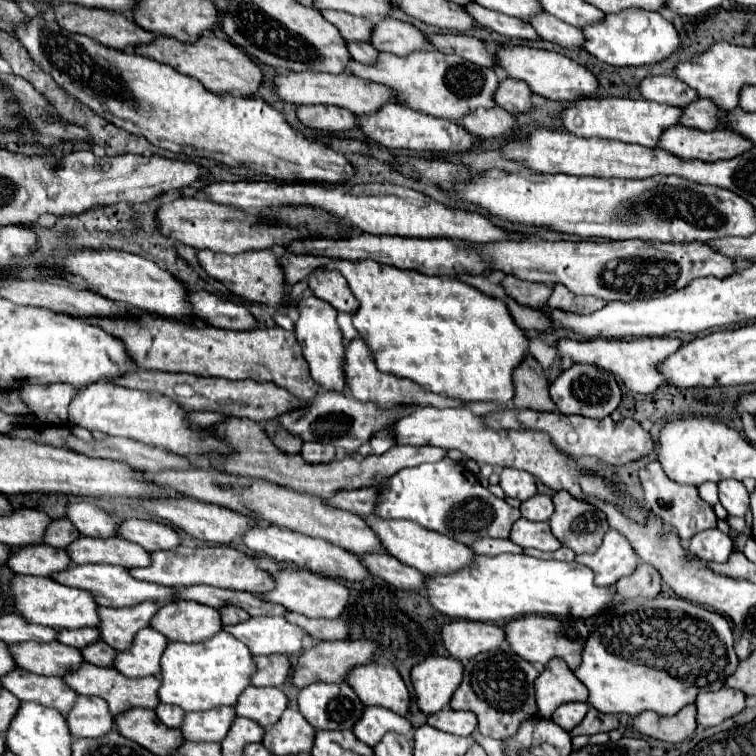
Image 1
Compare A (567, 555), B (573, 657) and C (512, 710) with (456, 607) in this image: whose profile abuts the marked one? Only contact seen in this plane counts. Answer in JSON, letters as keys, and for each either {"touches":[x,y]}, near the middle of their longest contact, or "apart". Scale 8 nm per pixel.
{"A":{"touches":[547,558]},"B":{"touches":[545,616]},"C":"apart"}

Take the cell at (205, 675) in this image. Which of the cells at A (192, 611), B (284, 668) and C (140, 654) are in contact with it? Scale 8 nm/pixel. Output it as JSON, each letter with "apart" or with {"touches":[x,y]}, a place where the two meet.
{"A":{"touches":[195,642]},"B":{"touches":[255,670]},"C":{"touches":[161,658]}}

